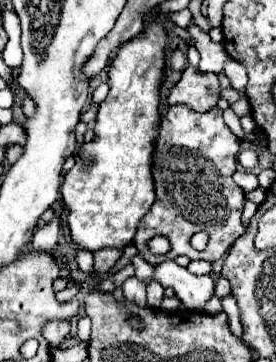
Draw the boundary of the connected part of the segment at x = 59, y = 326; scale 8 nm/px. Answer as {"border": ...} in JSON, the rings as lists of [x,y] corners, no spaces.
{"border":[[[50,320],[50,324],[44,324],[42,336],[48,340],[50,346],[58,346],[70,332],[68,320]]]}

